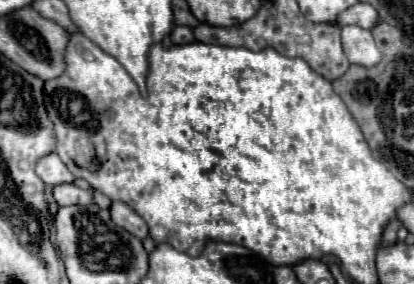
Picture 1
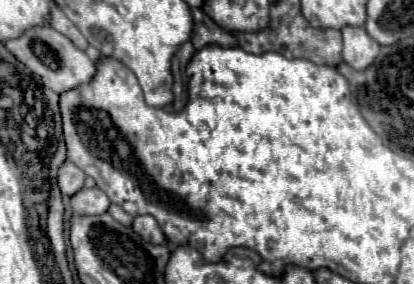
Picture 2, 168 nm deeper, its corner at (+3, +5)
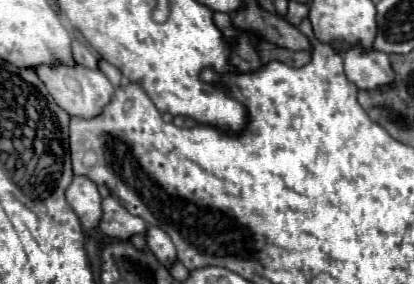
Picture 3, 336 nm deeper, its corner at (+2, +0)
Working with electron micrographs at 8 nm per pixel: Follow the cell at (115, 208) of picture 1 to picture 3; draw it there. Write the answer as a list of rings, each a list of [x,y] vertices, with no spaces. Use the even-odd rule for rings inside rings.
[[[148,226],[144,236],[146,236],[146,244],[154,252],[154,256],[168,268],[176,260],[176,248],[174,248],[172,240],[168,238],[168,234],[156,226]]]

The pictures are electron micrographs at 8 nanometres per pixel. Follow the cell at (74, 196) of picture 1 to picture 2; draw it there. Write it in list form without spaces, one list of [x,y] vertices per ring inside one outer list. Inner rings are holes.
[[[83,189],[75,197],[71,197],[71,207],[77,215],[103,215],[109,211],[109,197],[99,189]]]

